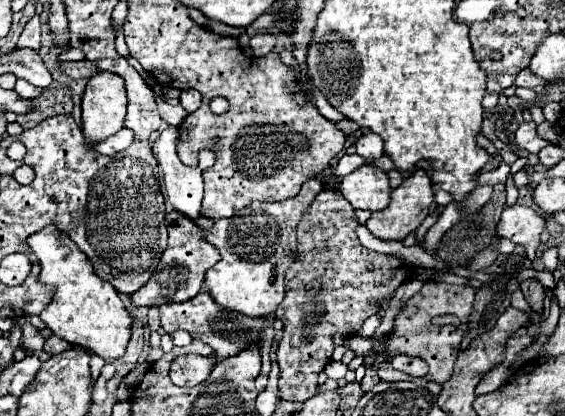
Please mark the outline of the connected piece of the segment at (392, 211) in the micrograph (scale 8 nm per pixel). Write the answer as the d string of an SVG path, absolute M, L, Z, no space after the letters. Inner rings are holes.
M418 168L416 172L412 172L408 178L404 178L404 182L392 190L392 202L388 204L388 208L374 212L370 216L370 220L366 222L366 228L382 240L402 240L406 234L414 232L424 218L428 216L428 208L434 202L434 190L432 190L432 180L428 176L426 170Z

